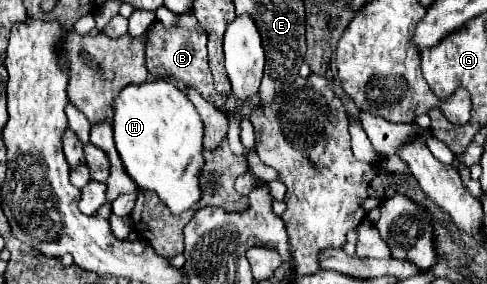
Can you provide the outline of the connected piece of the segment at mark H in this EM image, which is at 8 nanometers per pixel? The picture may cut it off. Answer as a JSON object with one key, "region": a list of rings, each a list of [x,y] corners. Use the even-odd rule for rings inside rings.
{"region":[[[160,78],[126,86],[114,100],[112,108],[116,150],[124,162],[126,174],[136,186],[156,192],[172,214],[182,214],[198,202],[202,196],[198,176],[204,166],[202,120],[186,94]]]}

